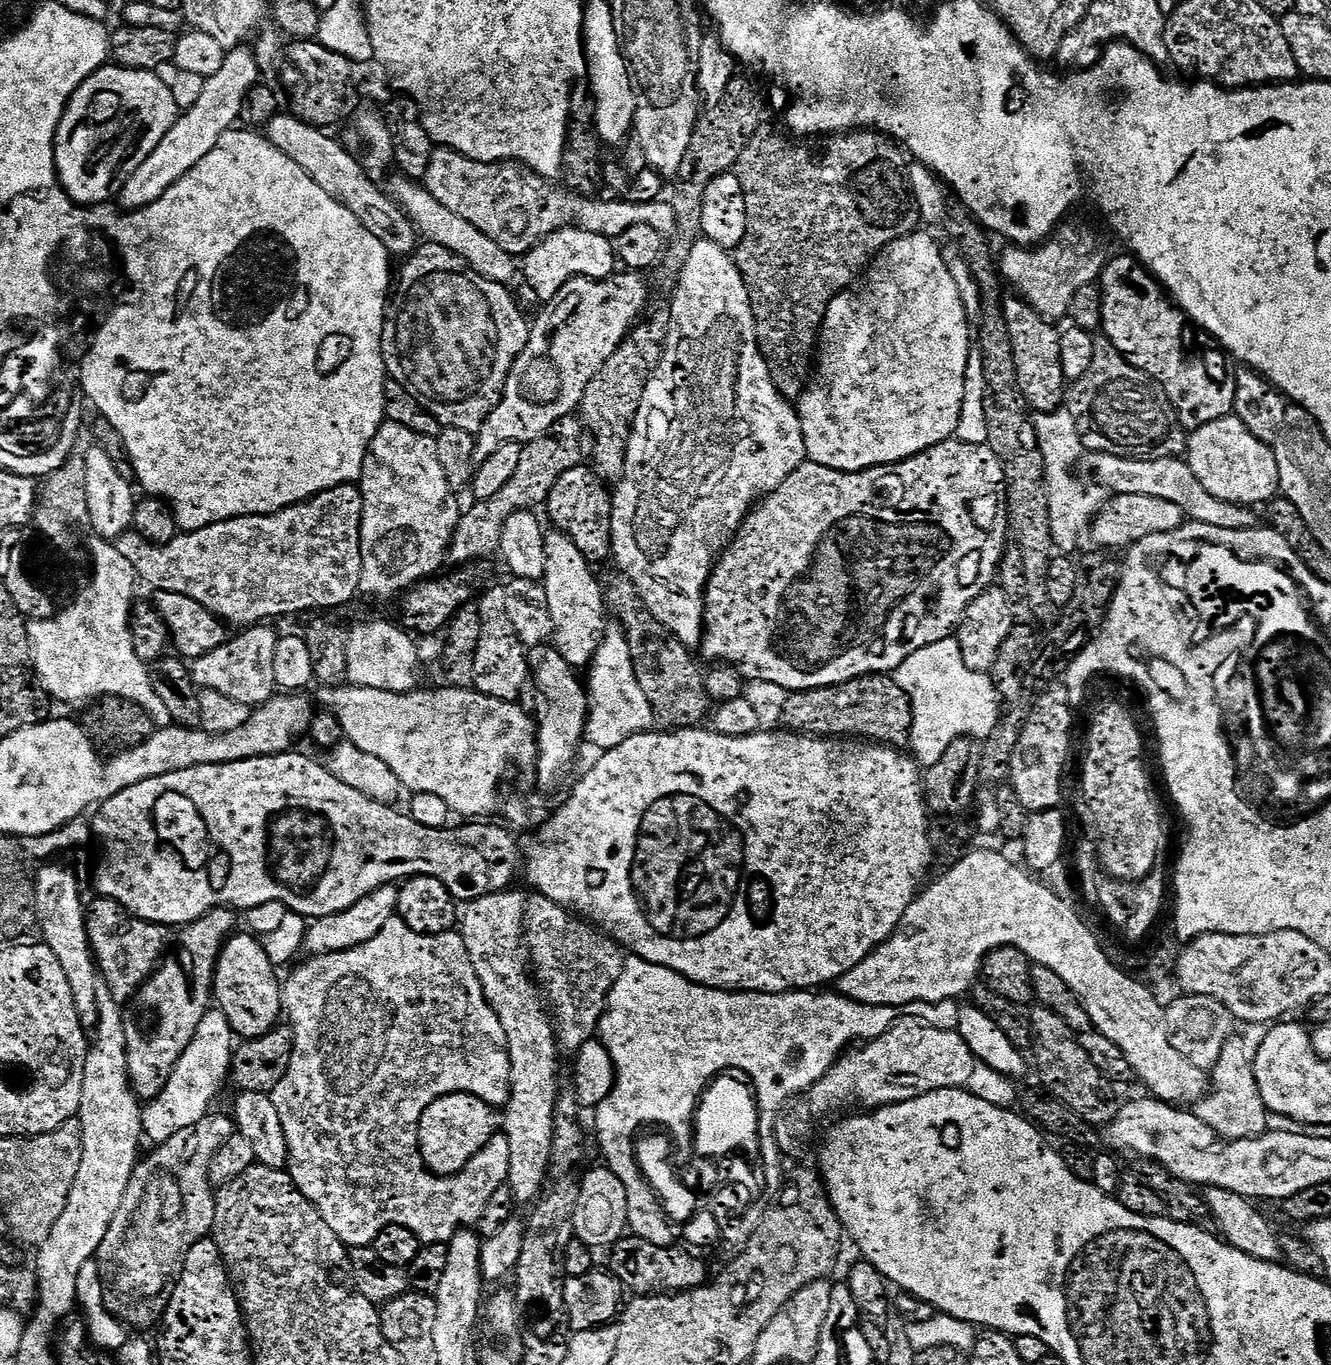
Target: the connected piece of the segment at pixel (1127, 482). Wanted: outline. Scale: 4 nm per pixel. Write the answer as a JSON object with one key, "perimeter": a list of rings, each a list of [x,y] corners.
{"perimeter":[[[1088,452],[1083,457],[1082,468],[1093,476],[1095,483],[1109,493],[1146,494],[1150,498],[1162,498],[1162,502],[1174,502],[1184,511],[1185,517],[1195,523],[1206,523],[1219,526],[1220,529],[1246,530],[1257,527],[1258,520],[1251,507],[1242,504],[1231,504],[1222,498],[1214,498],[1194,478],[1194,472],[1180,458],[1158,458],[1157,460],[1135,460],[1125,456],[1115,456],[1105,452]]]}

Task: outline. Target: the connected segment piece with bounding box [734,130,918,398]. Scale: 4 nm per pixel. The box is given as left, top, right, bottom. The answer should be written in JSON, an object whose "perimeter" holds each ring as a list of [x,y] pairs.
{"perimeter":[[[853,130],[846,135],[843,136],[838,136],[832,139],[829,142],[828,145],[825,146],[825,148],[812,148],[808,149],[806,145],[807,143],[800,143],[798,148],[788,148],[787,144],[784,142],[776,142],[775,138],[772,136],[763,136],[763,134],[757,134],[752,137],[750,141],[750,146],[747,148],[743,148],[742,151],[740,151],[740,156],[736,160],[736,167],[734,169],[736,173],[736,177],[738,178],[738,182],[742,186],[742,194],[744,195],[744,201],[746,202],[746,214],[748,215],[748,221],[746,222],[746,230],[744,231],[744,237],[742,238],[742,242],[740,243],[739,246],[736,247],[734,250],[734,259],[736,262],[736,265],[738,266],[738,270],[742,274],[742,278],[744,279],[744,285],[746,286],[746,290],[748,291],[748,297],[750,298],[750,302],[752,303],[752,316],[756,320],[756,339],[759,340],[760,342],[760,351],[763,352],[765,360],[768,361],[768,367],[771,369],[773,373],[777,377],[779,377],[778,380],[778,387],[780,390],[781,396],[788,398],[791,397],[791,392],[793,394],[799,393],[802,388],[802,380],[800,384],[799,376],[800,376],[800,371],[803,370],[804,364],[800,360],[796,360],[796,356],[804,356],[813,351],[817,347],[818,344],[818,333],[820,330],[821,324],[824,322],[824,315],[826,314],[826,310],[828,309],[828,303],[831,302],[832,299],[835,298],[835,296],[838,295],[838,293],[843,292],[845,288],[849,287],[867,269],[870,261],[875,257],[880,251],[882,251],[885,246],[888,244],[893,244],[896,240],[900,239],[901,236],[911,233],[913,229],[917,227],[918,220],[917,217],[914,215],[914,205],[913,201],[910,199],[909,195],[909,186],[906,183],[906,176],[905,173],[902,171],[902,168],[900,170],[899,166],[896,165],[896,152],[894,149],[891,148],[893,147],[893,141],[889,139],[889,137],[885,135],[879,135],[878,137],[875,136],[875,133],[870,130]]]}

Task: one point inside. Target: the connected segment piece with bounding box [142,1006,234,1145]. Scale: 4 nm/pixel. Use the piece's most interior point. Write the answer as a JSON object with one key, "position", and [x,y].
{"position":[201,1069]}

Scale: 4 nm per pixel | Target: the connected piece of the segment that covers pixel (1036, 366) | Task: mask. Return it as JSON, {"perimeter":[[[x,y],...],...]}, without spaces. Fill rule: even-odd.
{"perimeter":[[[1008,294],[1002,300],[1002,315],[1014,356],[1016,387],[1027,407],[1033,413],[1057,411],[1066,400],[1066,381],[1060,369],[1060,332],[1055,323],[1049,322],[1015,294]]]}

